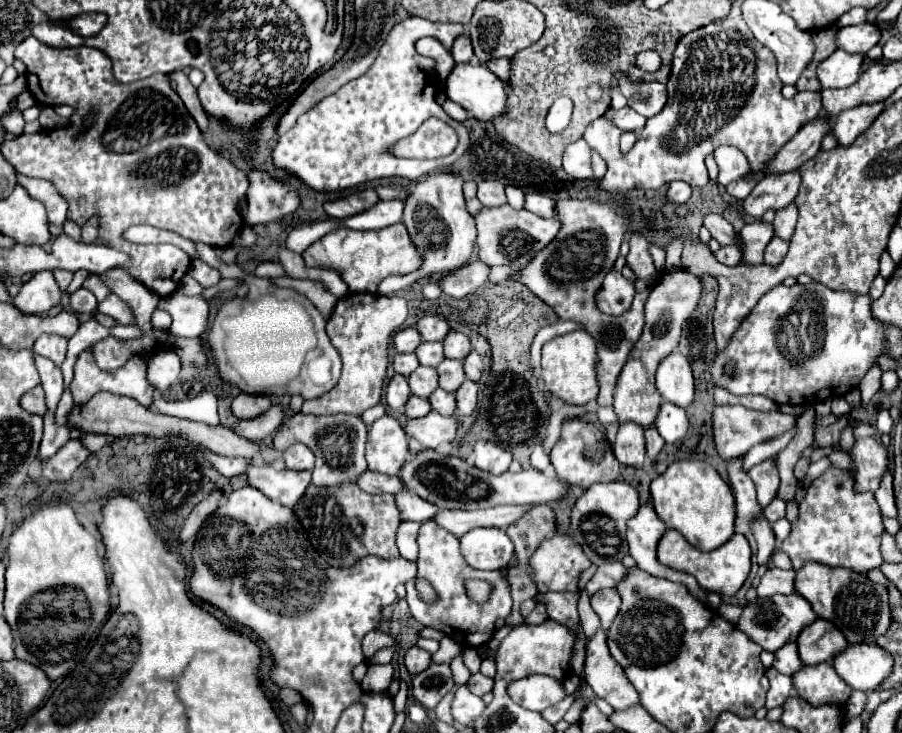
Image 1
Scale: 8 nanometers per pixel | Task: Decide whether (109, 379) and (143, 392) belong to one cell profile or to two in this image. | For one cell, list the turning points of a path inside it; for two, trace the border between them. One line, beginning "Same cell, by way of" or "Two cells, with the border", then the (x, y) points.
Same cell, by way of (117, 388)

